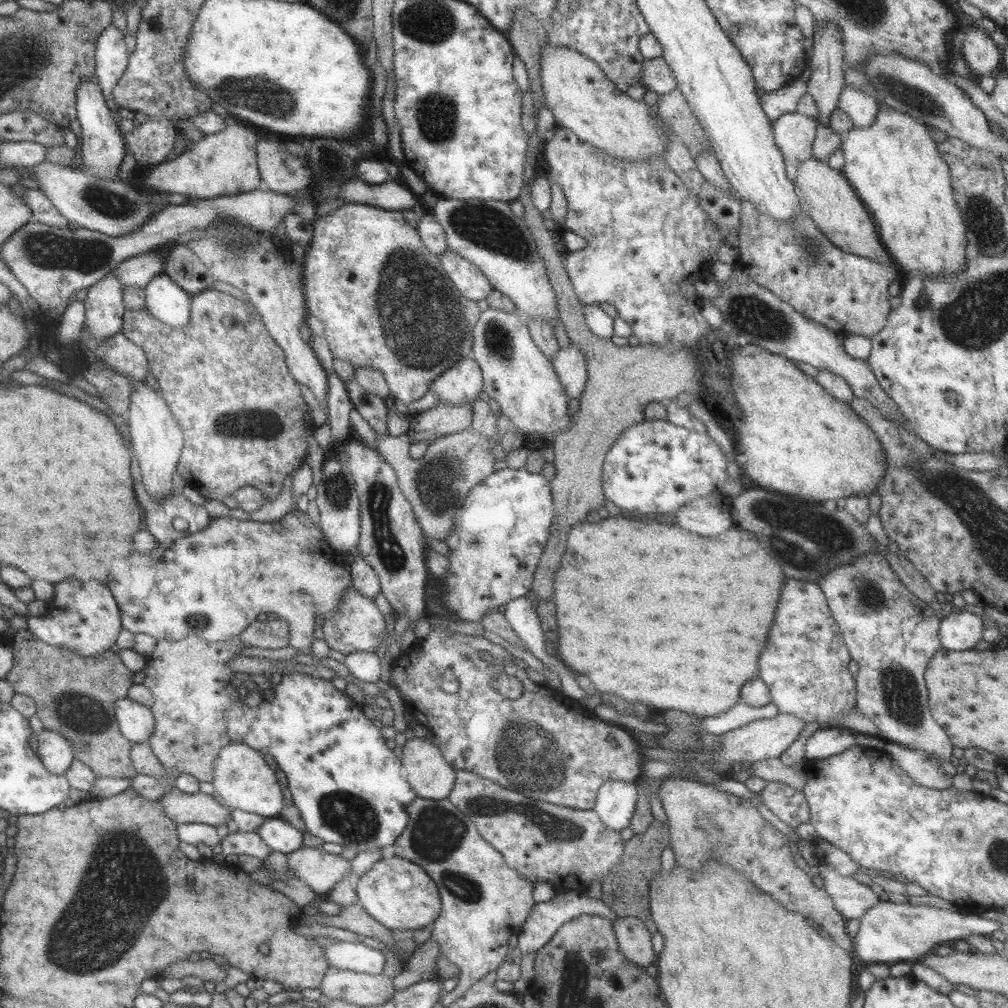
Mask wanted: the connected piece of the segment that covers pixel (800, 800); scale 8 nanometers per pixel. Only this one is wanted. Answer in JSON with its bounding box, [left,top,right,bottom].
[759,782,809,829]

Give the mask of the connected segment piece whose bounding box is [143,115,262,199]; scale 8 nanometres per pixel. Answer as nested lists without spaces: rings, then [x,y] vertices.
[[[227,115],[227,125],[223,131],[203,135],[191,144],[189,150],[177,155],[175,159],[164,160],[151,167],[143,177],[143,186],[198,199],[236,195],[262,187],[256,164],[257,136],[235,123],[235,119],[233,115]]]

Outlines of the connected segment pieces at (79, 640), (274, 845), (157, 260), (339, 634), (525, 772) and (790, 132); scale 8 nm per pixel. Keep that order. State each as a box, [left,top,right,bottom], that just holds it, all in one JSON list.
[[26,578,122,657],[255,816,303,854],[112,249,163,290],[321,586,387,655],[385,628,641,810],[772,111,818,183]]

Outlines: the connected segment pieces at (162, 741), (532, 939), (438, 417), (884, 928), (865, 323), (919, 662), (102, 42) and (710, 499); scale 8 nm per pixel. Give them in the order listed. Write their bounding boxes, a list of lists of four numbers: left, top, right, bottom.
[[127,635,245,801],[517,891,615,955],[404,402,473,444],[851,900,999,964],[736,197,902,339],[817,553,956,778],[94,24,127,102],[675,491,734,536]]

